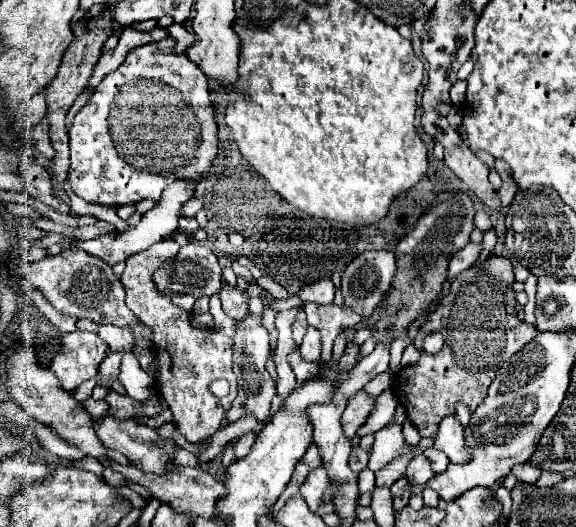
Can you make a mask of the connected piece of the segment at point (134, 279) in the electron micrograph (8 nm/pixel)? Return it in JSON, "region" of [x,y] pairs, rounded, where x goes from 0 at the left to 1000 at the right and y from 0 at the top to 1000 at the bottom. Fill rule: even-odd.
{"region":[[[288,452],[271,459],[257,474],[226,486],[219,493],[219,512],[208,535],[219,550],[222,584],[243,603],[243,611],[264,619],[264,653],[271,657],[271,672],[278,683],[274,744],[299,778],[302,801],[319,831],[330,839],[347,839],[385,812],[389,789],[410,755],[410,713],[403,706],[403,645],[378,626],[333,622],[330,596],[302,581],[292,562],[271,554],[264,520],[271,516],[271,505],[278,505],[278,497],[302,490],[309,482],[309,471],[313,467],[299,452]],[[382,717],[399,725],[399,748],[389,755],[375,755],[361,740],[365,725]]]}

